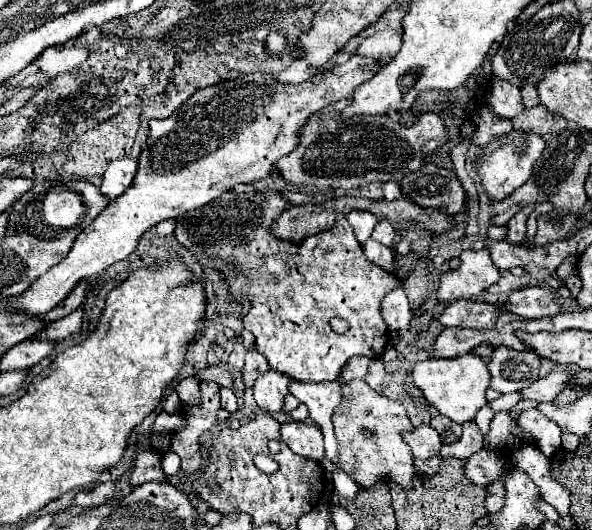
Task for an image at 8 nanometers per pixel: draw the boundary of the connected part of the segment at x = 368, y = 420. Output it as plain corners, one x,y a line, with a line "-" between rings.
364,380
340,382
342,402
332,414
336,440
338,440
338,462
322,458
322,468
326,472
328,484
332,484
334,470
346,472
360,488
370,488
380,480
394,480
404,490
412,488
414,456
410,446
404,442
404,432
412,430
412,422
406,416
406,408
398,400
390,400
372,388

